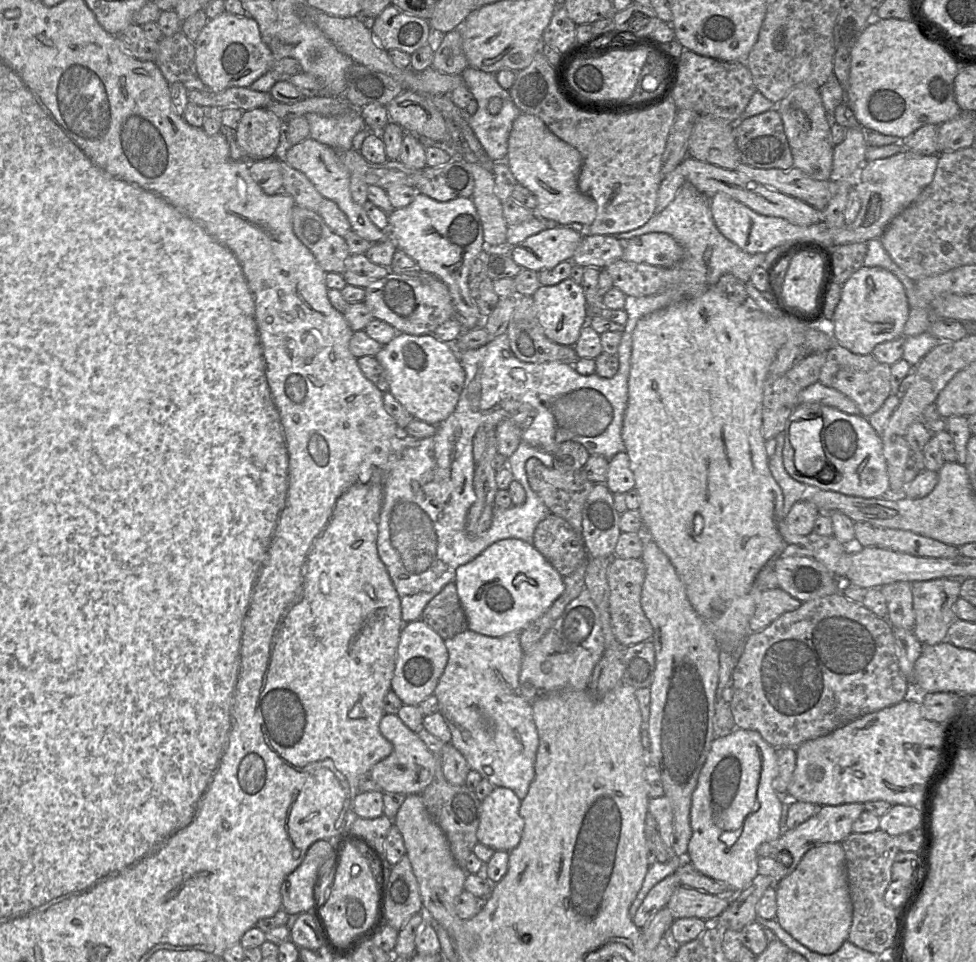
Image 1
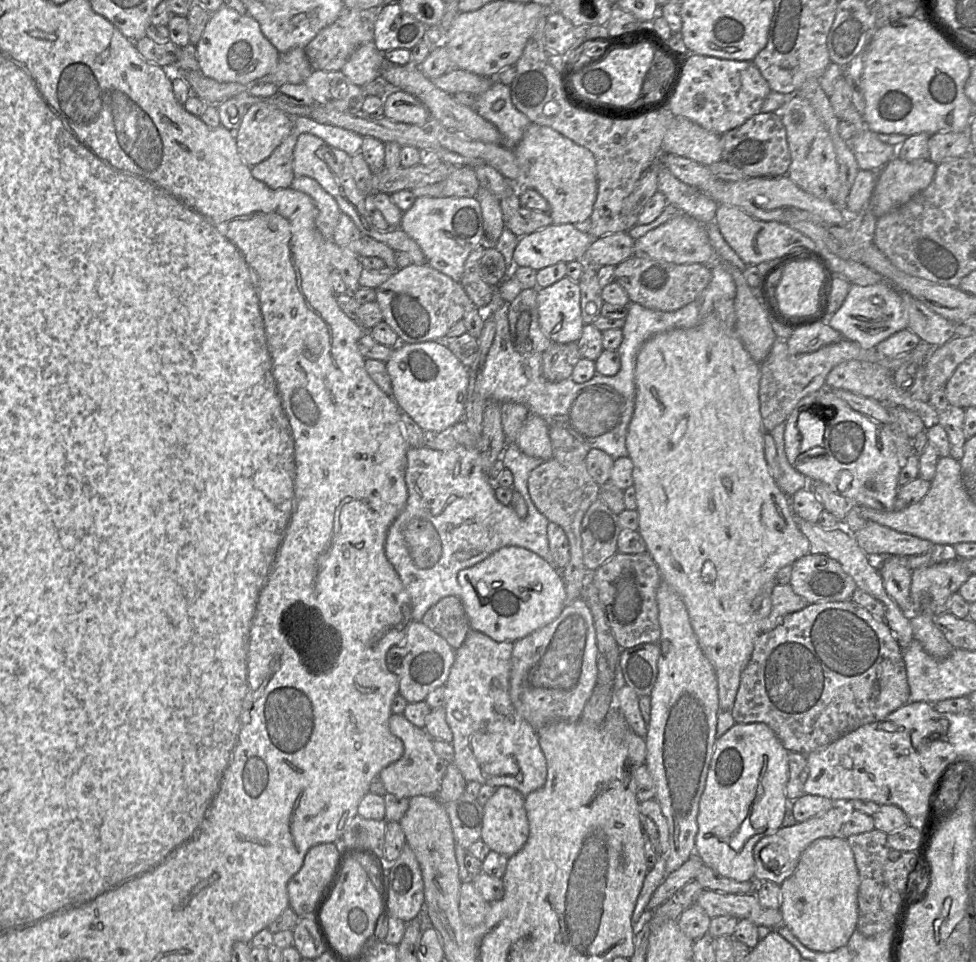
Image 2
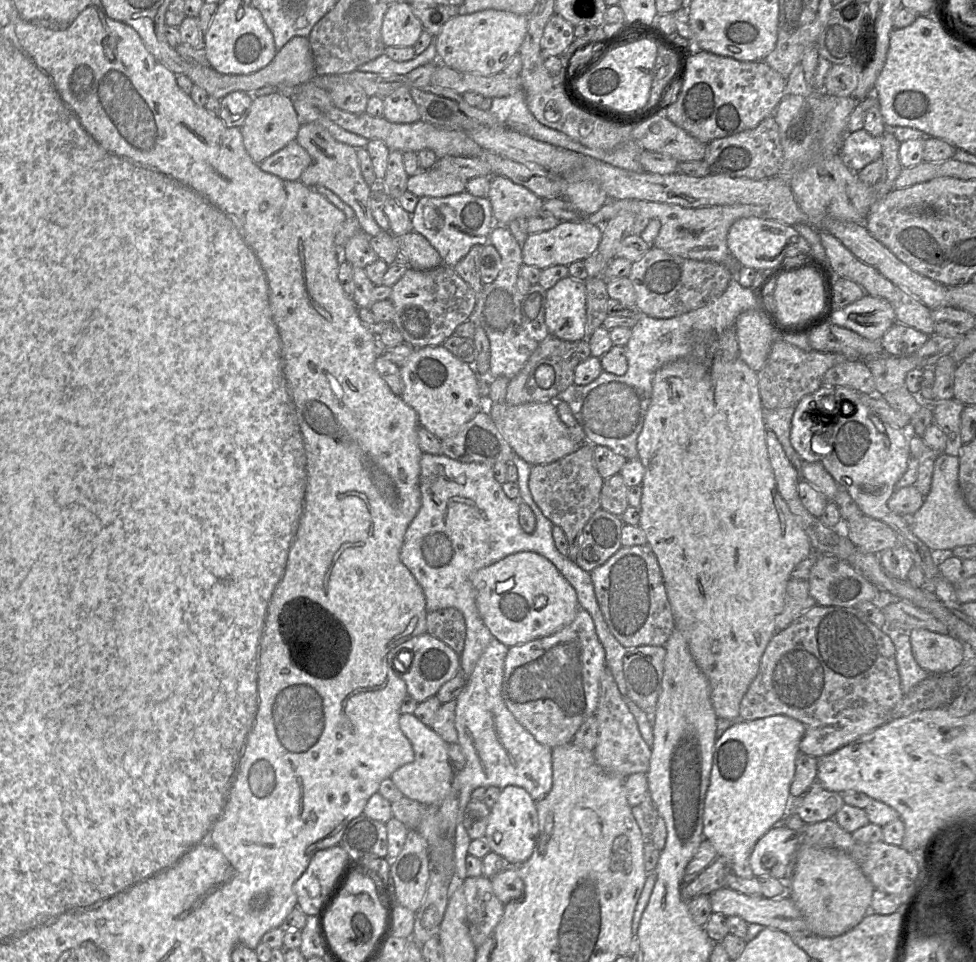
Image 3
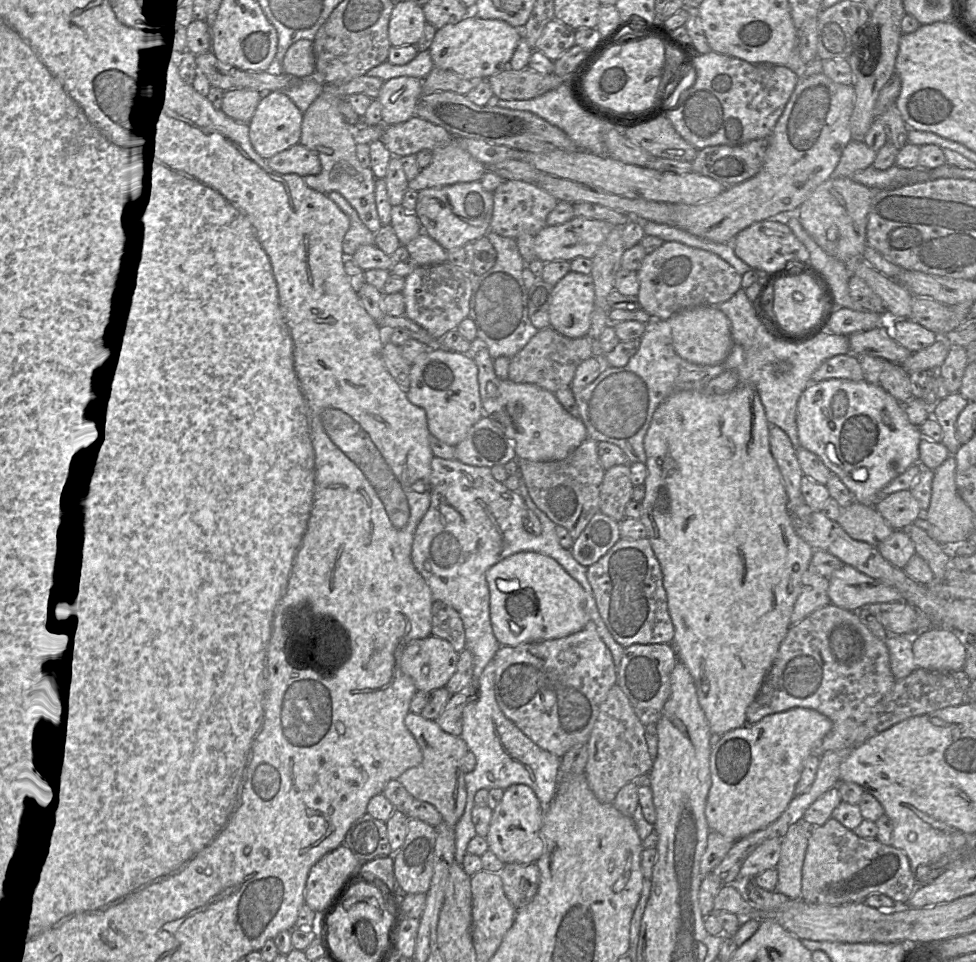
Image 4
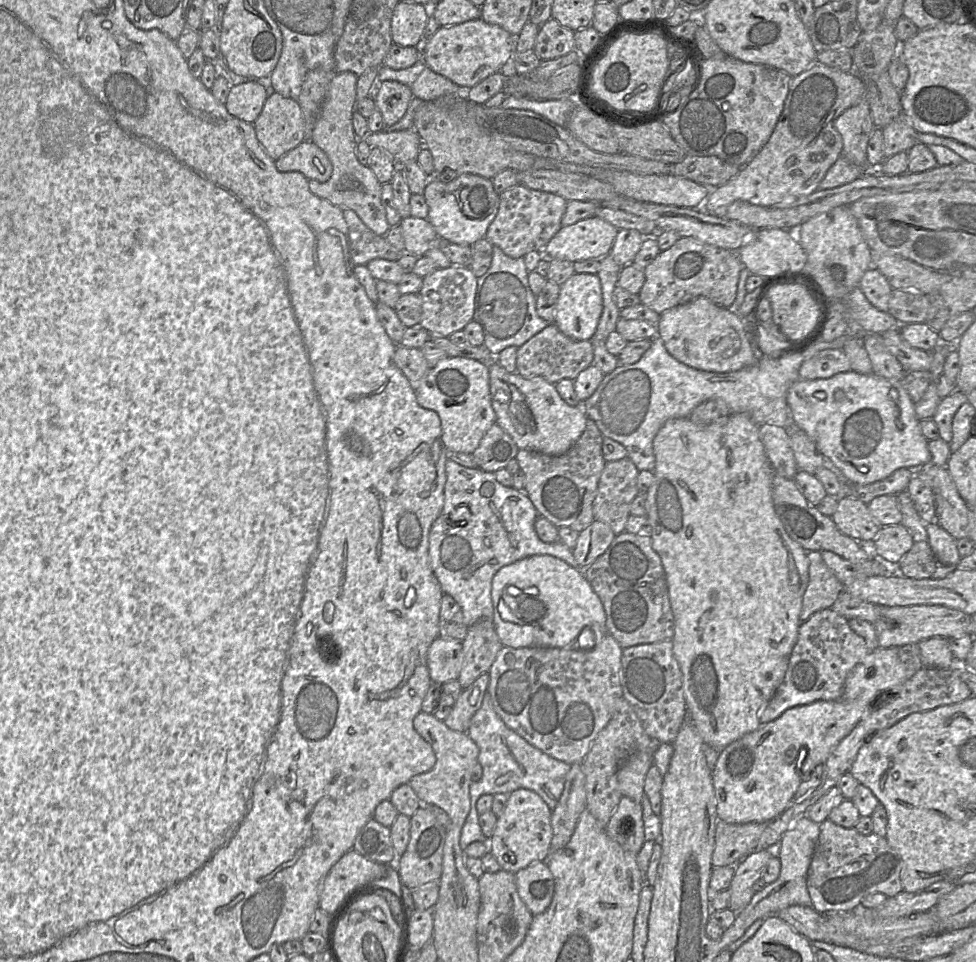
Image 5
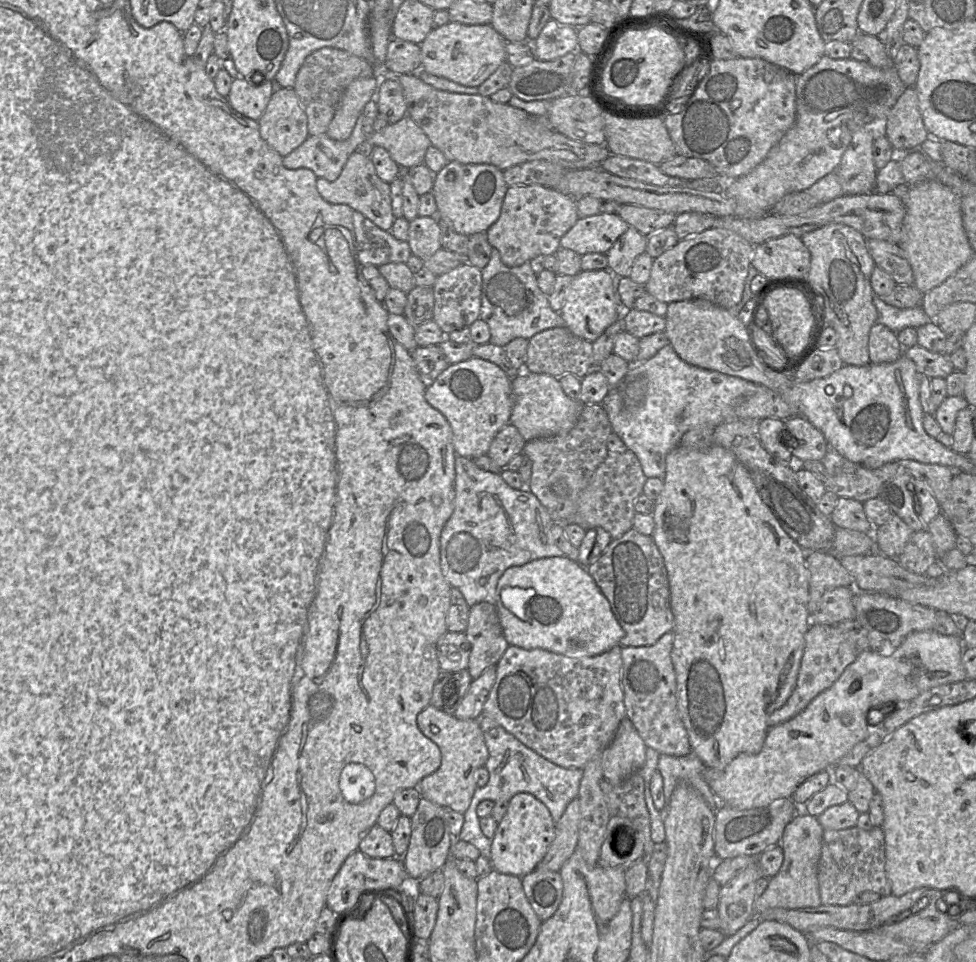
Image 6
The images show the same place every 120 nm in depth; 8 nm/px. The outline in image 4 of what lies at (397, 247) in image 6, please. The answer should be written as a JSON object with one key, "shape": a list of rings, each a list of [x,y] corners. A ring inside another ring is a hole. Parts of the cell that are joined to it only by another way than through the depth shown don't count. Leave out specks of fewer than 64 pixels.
{"shape":[[[330,192],[327,196],[350,220],[350,227],[344,236],[342,244],[344,255],[346,257],[352,257],[361,246],[374,245],[375,234],[365,226],[348,201],[337,192]]]}

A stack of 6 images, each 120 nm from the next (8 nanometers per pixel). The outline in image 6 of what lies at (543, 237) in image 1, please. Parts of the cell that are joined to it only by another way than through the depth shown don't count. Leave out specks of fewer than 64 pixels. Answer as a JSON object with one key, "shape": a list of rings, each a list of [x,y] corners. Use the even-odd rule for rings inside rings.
{"shape":[[[616,214],[580,218],[560,239],[560,248],[572,250],[581,256],[591,253],[607,254],[629,227]]]}

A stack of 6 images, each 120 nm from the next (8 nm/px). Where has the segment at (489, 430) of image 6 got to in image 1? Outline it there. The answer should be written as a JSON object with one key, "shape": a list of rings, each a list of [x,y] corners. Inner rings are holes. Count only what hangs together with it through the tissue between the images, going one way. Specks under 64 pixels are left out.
{"shape":[[[434,334],[397,335],[374,356],[382,365],[392,395],[416,419],[437,426],[456,409],[465,371],[453,343],[445,343]]]}

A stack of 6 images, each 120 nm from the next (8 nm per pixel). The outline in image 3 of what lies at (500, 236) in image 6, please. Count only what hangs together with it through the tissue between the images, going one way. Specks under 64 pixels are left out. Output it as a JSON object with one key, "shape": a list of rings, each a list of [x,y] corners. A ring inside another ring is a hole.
{"shape":[[[501,175],[490,176],[487,198],[496,226],[508,226],[518,218],[529,219],[543,209],[543,199]]]}

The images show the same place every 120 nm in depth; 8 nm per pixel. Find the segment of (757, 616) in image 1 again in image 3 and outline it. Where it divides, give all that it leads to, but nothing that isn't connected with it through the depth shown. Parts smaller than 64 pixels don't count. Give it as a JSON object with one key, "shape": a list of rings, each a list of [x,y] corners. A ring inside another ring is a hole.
{"shape":[[[789,580],[783,611],[775,618],[776,630],[783,630],[802,613],[815,605],[816,601],[809,592],[807,580]]]}

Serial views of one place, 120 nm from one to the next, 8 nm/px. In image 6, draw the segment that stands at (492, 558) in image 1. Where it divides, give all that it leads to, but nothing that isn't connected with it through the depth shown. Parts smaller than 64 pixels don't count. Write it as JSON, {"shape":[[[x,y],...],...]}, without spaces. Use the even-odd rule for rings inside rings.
{"shape":[[[567,556],[546,557],[504,571],[496,588],[496,608],[507,643],[569,657],[593,657],[619,645],[625,632],[587,568]]]}

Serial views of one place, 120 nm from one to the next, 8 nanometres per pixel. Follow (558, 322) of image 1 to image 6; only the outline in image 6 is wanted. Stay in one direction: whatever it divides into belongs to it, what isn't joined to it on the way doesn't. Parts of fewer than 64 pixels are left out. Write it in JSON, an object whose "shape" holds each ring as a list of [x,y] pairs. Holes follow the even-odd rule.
{"shape":[[[609,269],[580,271],[573,276],[559,314],[565,321],[565,326],[574,335],[593,342],[619,318],[619,304],[616,302],[614,292],[614,276]]]}

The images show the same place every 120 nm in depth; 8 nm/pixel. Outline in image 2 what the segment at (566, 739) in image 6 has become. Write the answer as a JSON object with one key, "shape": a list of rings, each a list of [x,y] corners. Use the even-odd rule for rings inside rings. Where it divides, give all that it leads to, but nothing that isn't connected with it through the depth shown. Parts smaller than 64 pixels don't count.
{"shape":[[[580,597],[567,604],[550,624],[513,643],[510,698],[517,712],[536,730],[557,721],[581,719],[583,708],[597,685],[598,647],[592,612]]]}

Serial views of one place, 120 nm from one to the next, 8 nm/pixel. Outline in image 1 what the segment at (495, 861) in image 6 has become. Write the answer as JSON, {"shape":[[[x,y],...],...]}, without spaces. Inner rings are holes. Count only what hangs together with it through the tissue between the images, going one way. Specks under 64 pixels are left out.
{"shape":[[[495,787],[494,790],[481,802],[480,822],[477,829],[477,840],[495,851],[511,851],[520,842],[524,819],[520,813],[521,800],[510,788]]]}

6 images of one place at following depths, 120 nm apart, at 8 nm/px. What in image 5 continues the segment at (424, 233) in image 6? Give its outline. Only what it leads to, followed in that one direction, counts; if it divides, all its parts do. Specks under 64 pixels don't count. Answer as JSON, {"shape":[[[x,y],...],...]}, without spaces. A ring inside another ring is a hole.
{"shape":[[[409,216],[402,218],[399,225],[402,229],[406,253],[419,258],[437,244],[439,237],[427,219]]]}

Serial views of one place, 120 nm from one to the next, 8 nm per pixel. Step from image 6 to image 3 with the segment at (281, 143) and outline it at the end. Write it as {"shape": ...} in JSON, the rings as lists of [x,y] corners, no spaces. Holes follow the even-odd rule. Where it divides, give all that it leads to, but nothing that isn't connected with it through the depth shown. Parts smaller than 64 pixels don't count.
{"shape":[[[274,93],[253,97],[247,117],[242,125],[243,144],[251,159],[259,164],[289,142],[296,140],[301,124],[293,105],[293,99],[285,93]]]}

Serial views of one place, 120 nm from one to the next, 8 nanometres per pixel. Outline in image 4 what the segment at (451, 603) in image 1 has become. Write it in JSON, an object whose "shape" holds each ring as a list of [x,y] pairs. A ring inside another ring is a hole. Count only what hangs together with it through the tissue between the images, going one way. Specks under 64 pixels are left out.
{"shape":[[[443,601],[432,604],[431,635],[447,640],[459,654],[465,649],[465,630],[458,612]]]}

